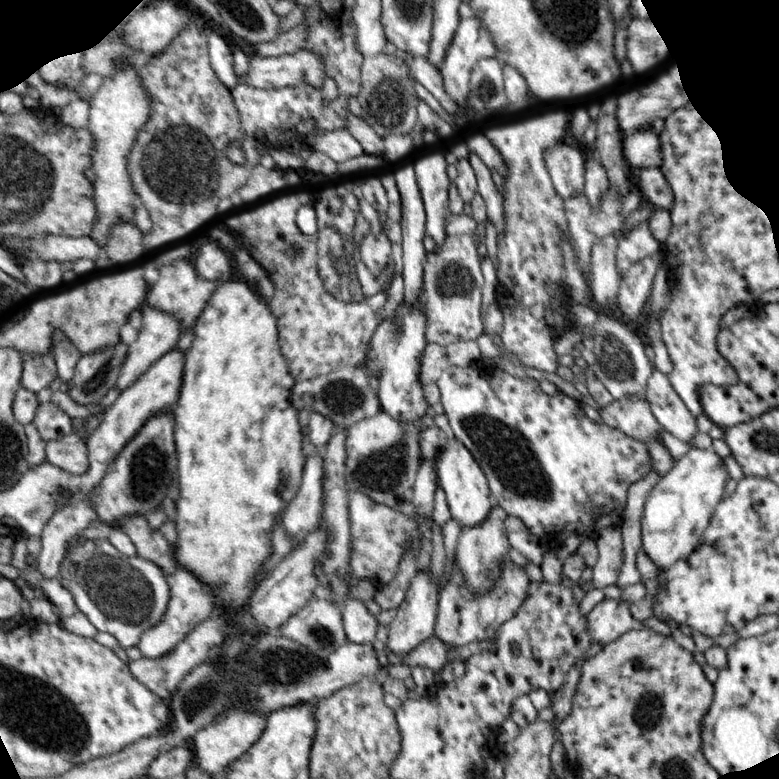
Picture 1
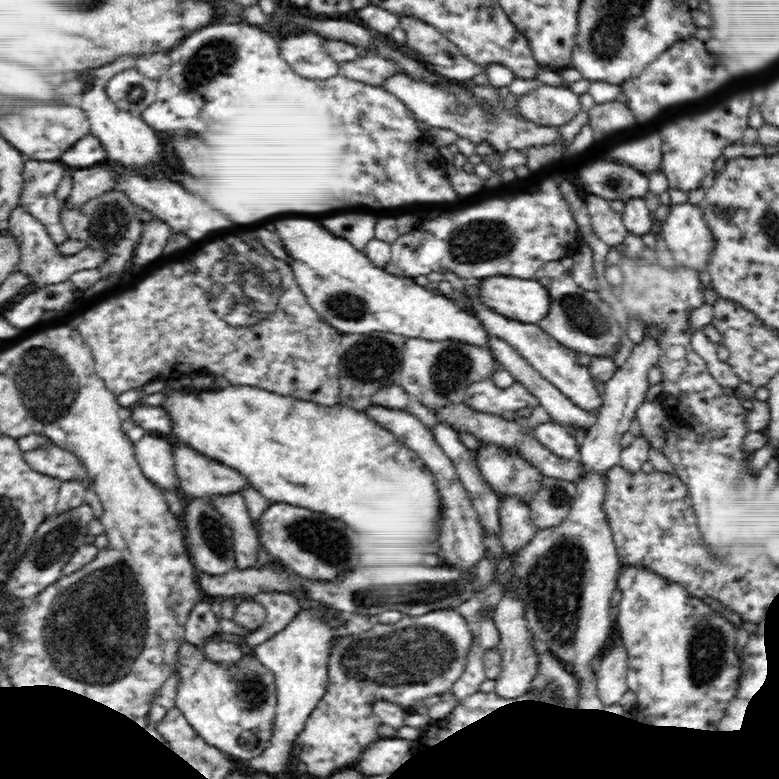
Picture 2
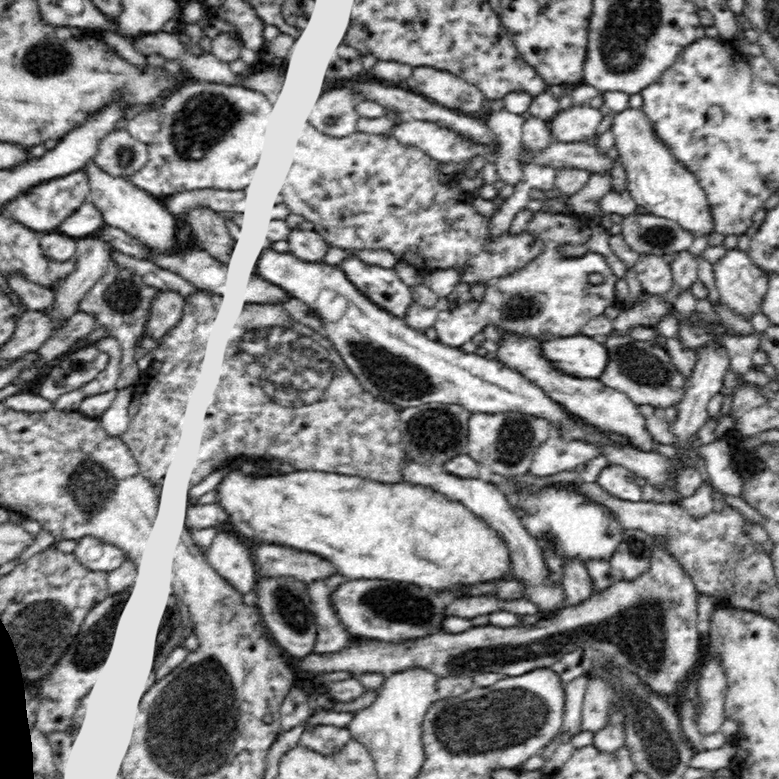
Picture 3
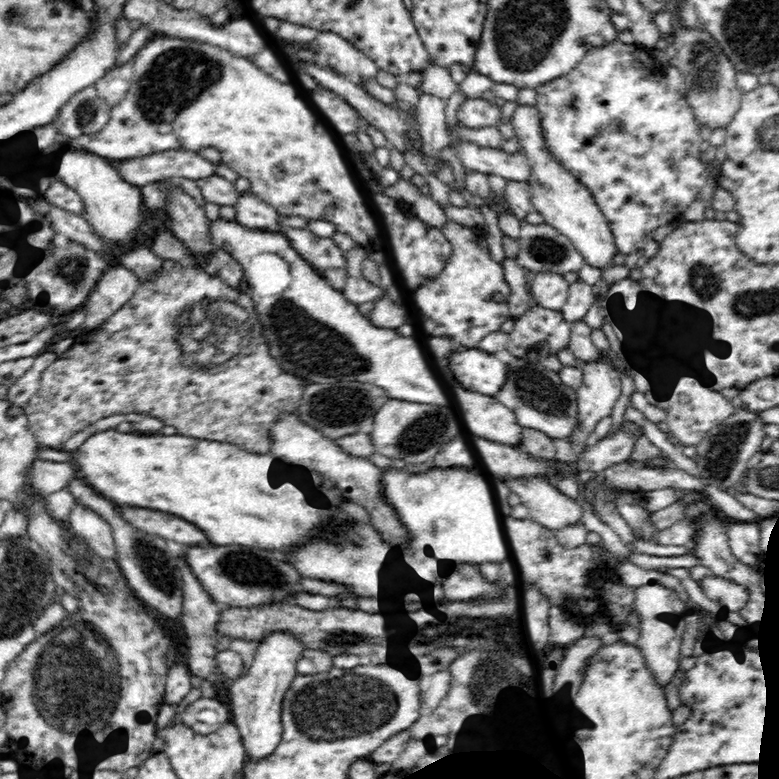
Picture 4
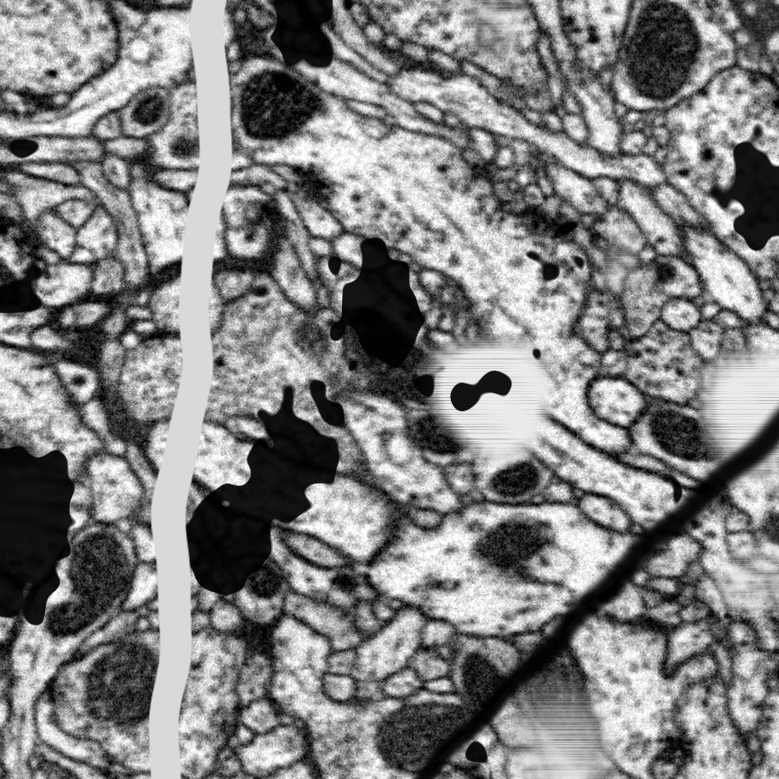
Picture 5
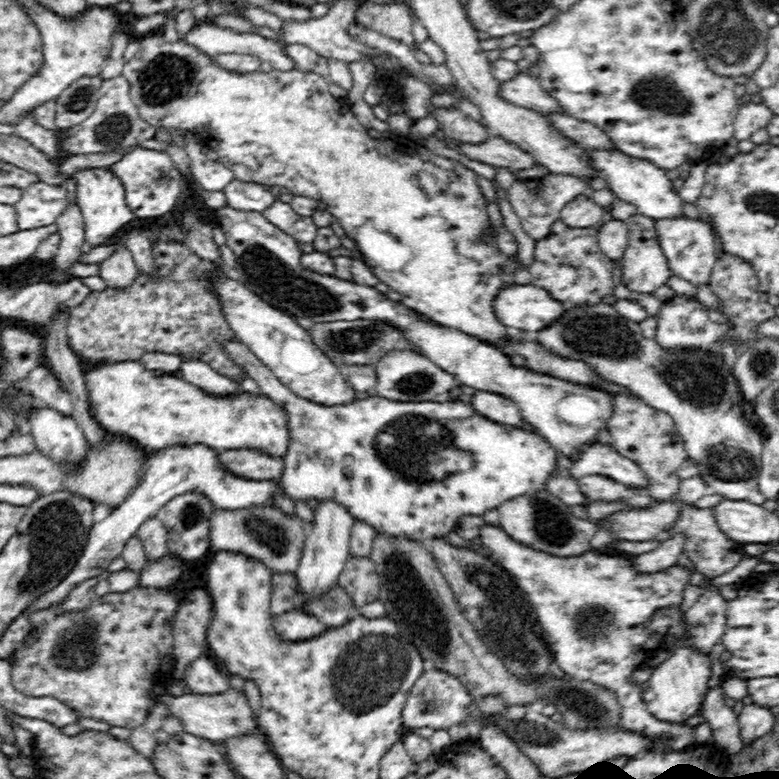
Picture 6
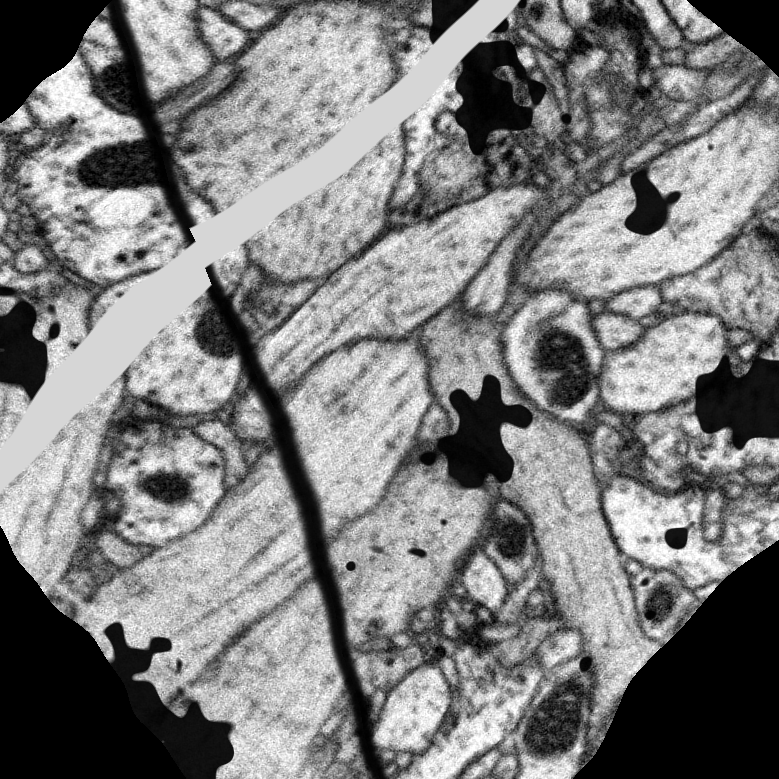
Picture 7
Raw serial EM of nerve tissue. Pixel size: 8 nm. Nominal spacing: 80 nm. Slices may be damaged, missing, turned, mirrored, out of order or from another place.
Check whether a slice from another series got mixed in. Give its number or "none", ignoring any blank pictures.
7

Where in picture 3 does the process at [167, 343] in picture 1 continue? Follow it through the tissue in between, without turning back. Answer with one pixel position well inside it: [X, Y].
[332, 637]

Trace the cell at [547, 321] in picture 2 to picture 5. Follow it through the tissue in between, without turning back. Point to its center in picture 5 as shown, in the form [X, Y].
[679, 437]

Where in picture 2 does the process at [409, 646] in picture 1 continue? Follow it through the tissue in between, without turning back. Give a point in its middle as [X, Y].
[559, 365]

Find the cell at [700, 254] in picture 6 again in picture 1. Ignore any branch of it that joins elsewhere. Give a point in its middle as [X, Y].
[608, 621]

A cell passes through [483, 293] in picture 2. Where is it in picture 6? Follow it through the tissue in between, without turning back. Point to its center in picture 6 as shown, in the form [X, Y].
[526, 307]

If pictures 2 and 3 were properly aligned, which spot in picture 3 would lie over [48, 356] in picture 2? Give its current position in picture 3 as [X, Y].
[94, 463]

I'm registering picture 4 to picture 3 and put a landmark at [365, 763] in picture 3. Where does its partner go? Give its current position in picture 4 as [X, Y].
[236, 740]

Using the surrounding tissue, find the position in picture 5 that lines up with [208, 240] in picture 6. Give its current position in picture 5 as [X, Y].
[315, 299]

